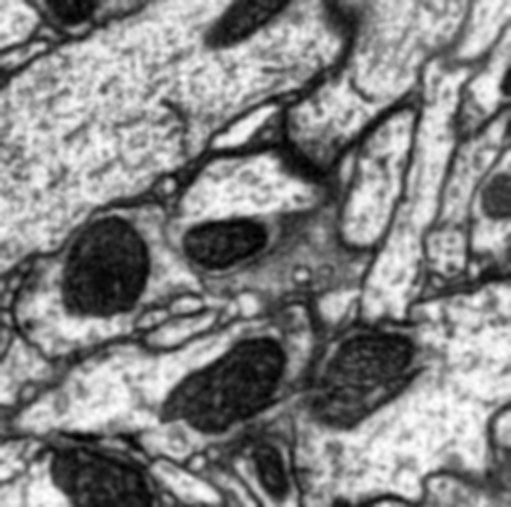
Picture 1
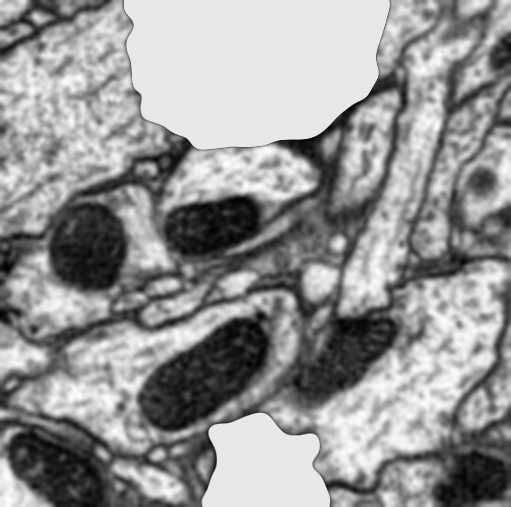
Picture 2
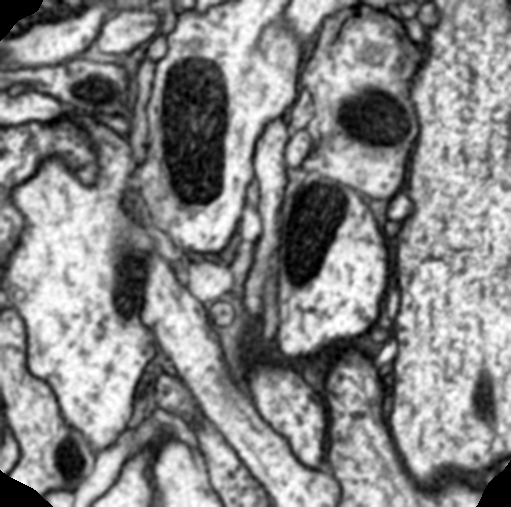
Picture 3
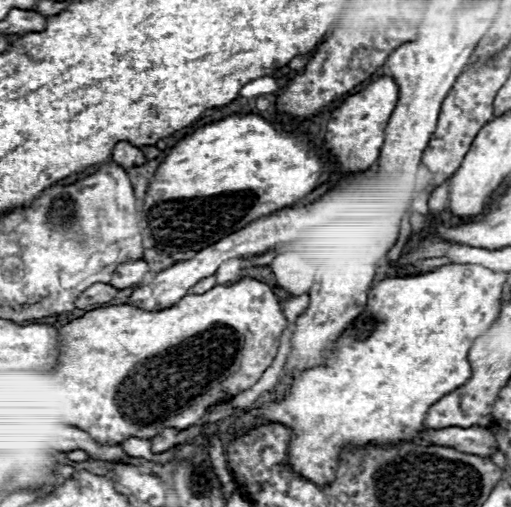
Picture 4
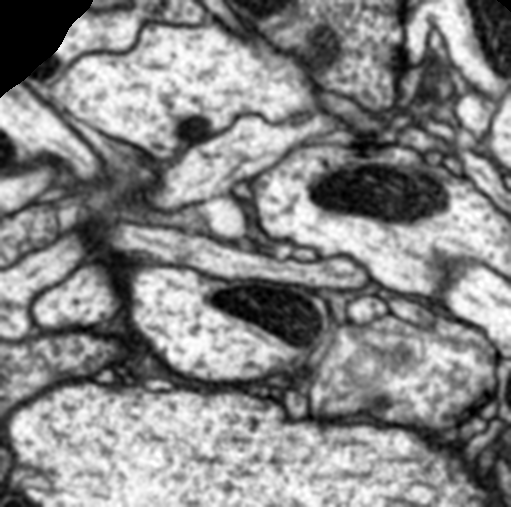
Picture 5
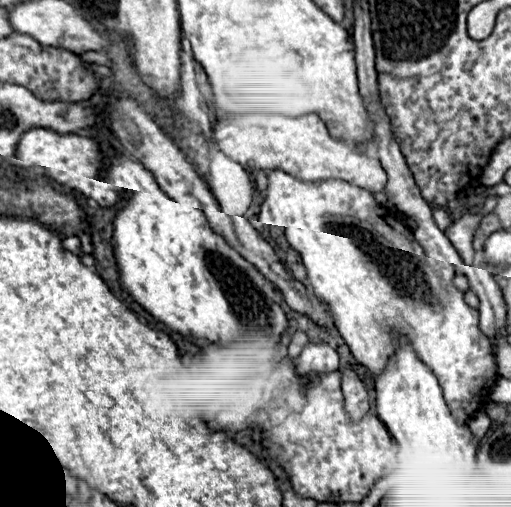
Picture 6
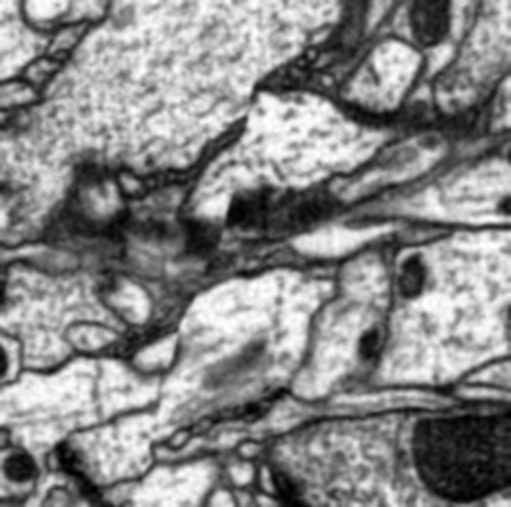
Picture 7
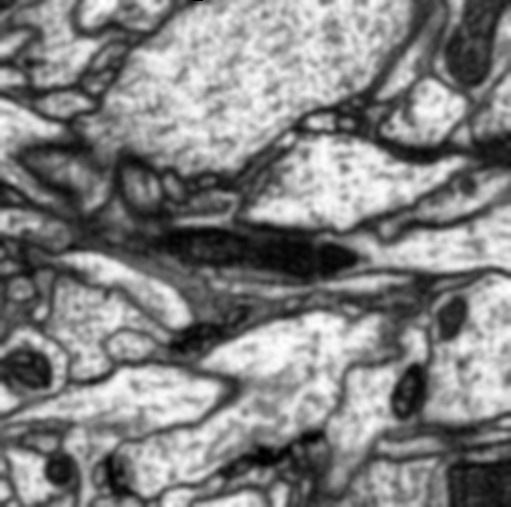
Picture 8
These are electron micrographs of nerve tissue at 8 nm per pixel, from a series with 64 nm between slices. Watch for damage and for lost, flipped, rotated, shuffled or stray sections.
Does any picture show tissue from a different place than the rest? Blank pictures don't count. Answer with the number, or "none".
none

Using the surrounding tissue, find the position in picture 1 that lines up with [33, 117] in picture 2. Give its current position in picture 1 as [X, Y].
[51, 133]

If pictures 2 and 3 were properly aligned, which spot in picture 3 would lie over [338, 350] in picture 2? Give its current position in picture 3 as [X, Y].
[136, 252]

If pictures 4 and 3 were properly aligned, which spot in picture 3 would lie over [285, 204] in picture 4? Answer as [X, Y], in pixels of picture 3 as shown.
[274, 314]

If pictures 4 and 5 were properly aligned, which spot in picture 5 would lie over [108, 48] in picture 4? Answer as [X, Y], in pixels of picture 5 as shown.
[251, 503]

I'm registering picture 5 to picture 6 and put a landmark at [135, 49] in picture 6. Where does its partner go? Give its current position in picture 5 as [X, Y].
[60, 171]

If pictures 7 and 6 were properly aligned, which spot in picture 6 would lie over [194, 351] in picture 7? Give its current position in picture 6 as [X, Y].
[384, 304]

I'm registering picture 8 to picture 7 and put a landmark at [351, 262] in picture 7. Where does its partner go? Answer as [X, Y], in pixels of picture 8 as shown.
[389, 306]

